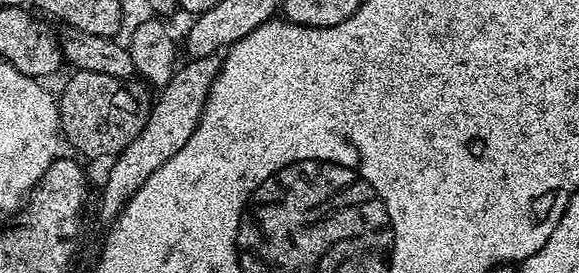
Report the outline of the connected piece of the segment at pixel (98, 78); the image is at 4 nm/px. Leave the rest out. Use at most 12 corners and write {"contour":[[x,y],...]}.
{"contour":[[75,70],[57,128],[80,157],[118,156],[153,96],[135,78]]}

